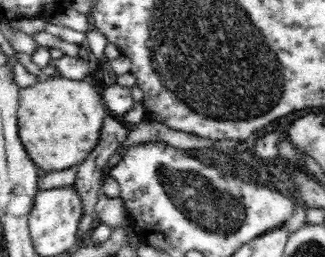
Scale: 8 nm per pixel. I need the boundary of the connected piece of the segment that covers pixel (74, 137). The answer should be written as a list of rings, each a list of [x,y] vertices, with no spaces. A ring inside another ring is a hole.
[[[59,78],[40,79],[34,85],[22,88],[18,97],[18,135],[34,164],[47,173],[62,171],[82,164],[96,148],[100,139],[102,123],[108,114],[102,97],[84,80]]]

